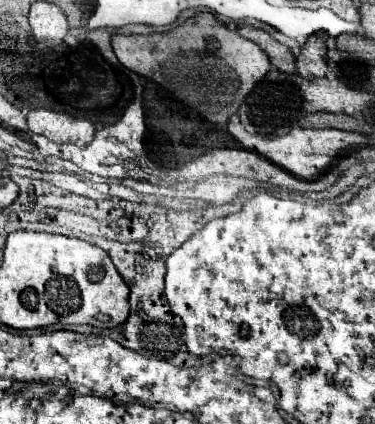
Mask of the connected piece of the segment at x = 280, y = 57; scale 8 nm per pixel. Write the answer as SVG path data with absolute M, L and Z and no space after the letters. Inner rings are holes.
M240 26L238 28L238 34L244 36L246 40L252 40L254 44L258 44L268 54L268 58L270 58L270 62L272 62L274 68L278 68L282 72L290 72L290 74L296 72L292 52L288 56L288 48L282 46L280 42L276 42L268 32L258 30L258 28L252 28L252 26Z

